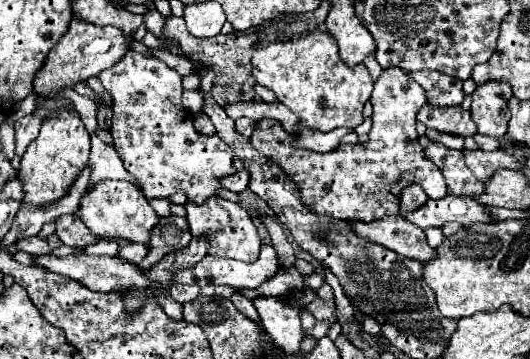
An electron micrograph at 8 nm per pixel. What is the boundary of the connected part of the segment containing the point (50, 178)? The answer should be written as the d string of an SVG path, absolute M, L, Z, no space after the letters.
M68 108L58 110L50 114L42 128L38 138L28 146L26 154L22 156L18 178L24 184L24 204L30 206L46 206L52 204L68 194L74 180L80 176L80 172L88 166L88 154L90 154L90 134L84 128L80 116L76 112L70 112Z

